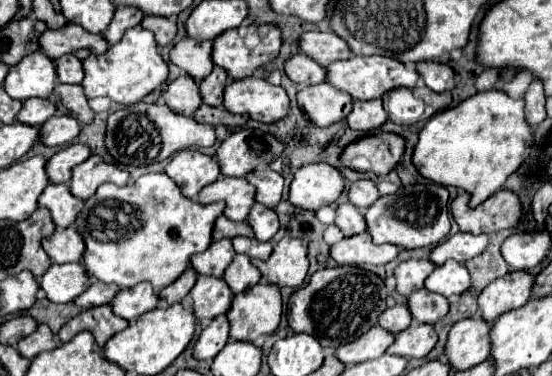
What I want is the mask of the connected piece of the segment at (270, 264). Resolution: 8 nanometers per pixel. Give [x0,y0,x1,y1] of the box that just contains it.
[253,237,309,289]

